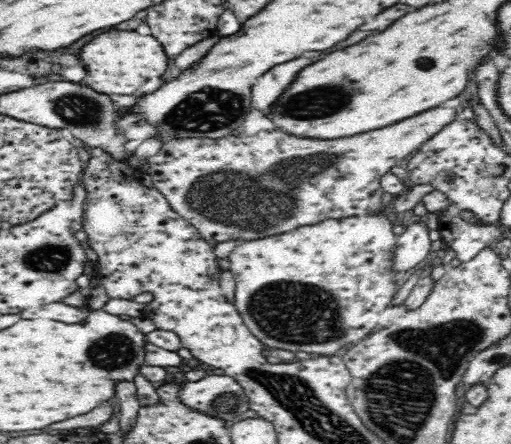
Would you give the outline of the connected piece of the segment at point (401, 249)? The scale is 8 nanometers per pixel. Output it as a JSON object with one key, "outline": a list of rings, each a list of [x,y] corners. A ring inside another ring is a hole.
{"outline":[[[421,220],[408,225],[404,232],[397,236],[394,249],[394,272],[408,271],[420,261],[432,255],[430,250],[430,235],[428,226]]]}

